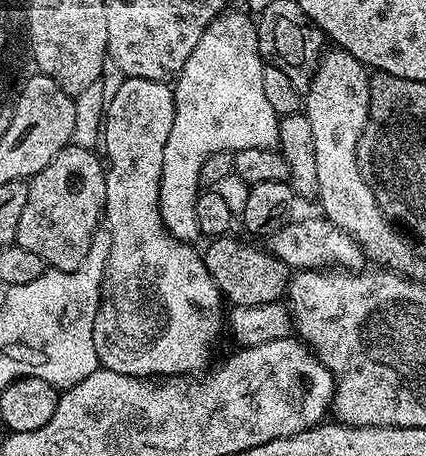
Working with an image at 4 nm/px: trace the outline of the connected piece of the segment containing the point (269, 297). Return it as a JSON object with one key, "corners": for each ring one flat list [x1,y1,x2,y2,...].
{"corners":[[215,237,210,240,207,251,202,252,205,269,217,285,220,296,228,299,231,307,252,307,280,302,287,294,289,268,270,250,246,247,232,237]]}

